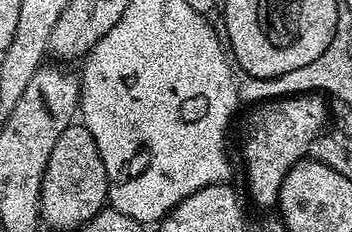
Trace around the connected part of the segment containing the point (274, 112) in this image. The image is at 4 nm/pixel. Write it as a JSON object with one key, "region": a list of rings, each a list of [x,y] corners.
{"region":[[[318,93],[288,95],[258,103],[255,112],[247,120],[247,133],[243,136],[243,160],[247,163],[247,192],[252,202],[262,210],[272,209],[279,200],[280,186],[283,185],[288,170],[306,157],[310,145],[324,131],[325,124],[319,120],[319,104],[325,98]]]}

